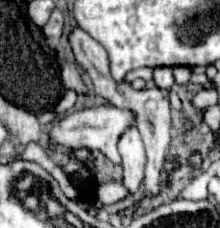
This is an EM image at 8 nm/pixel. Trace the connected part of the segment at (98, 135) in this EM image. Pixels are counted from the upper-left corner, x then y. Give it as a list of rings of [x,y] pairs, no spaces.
[[[99,106],[89,110],[71,112],[65,120],[59,122],[57,128],[51,132],[51,142],[59,146],[71,146],[71,148],[89,148],[89,150],[101,150],[113,164],[121,164],[121,156],[117,152],[117,140],[123,134],[127,126],[135,124],[135,118],[129,110],[119,110],[115,106]]]

